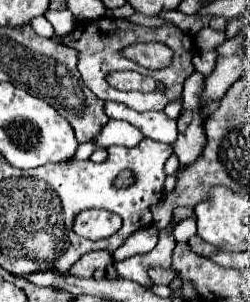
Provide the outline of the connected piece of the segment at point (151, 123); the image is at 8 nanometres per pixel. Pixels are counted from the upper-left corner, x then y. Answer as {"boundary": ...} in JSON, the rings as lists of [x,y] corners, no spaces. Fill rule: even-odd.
{"boundary":[[[106,102],[106,114],[114,120],[124,120],[130,122],[132,126],[140,128],[140,132],[146,138],[172,144],[176,132],[176,120],[168,118],[164,112],[136,112],[126,108],[124,104],[118,102]]]}

